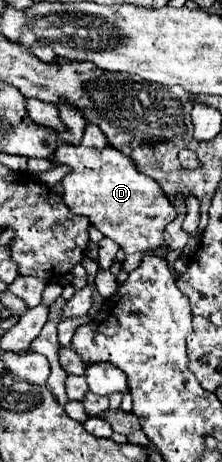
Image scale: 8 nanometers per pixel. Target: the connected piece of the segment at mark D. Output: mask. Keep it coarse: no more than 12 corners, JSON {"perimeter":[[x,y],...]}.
{"perimeter":[[88,124],[52,156],[66,206],[126,254],[178,216],[160,184]]}

